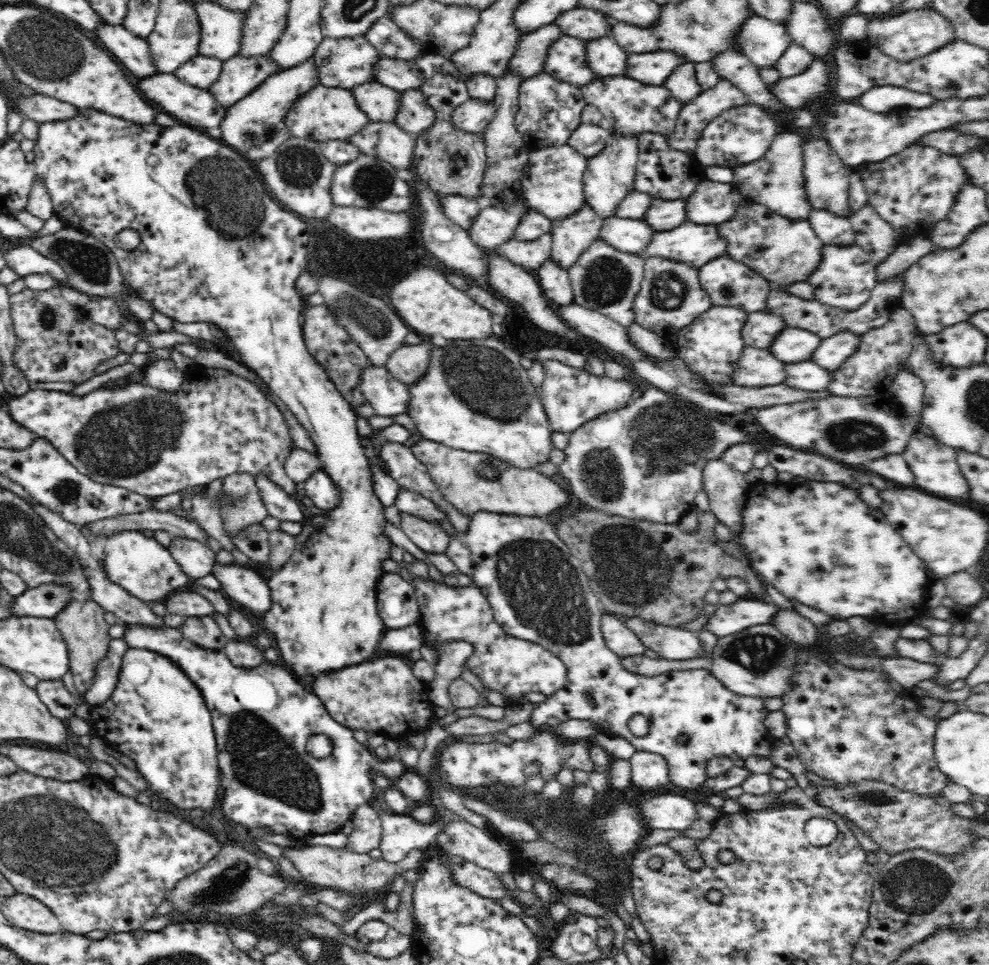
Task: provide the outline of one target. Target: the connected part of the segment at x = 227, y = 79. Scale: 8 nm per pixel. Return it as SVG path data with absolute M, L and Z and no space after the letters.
M236 55L223 61L220 76L208 91L220 105L230 108L242 97L248 96L266 78L276 73L276 70L276 63L267 55Z

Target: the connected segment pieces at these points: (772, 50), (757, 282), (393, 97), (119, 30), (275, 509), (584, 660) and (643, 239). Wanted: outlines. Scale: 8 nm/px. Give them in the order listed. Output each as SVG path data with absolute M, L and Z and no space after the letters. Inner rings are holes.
M754 13L742 24L738 43L748 60L757 68L774 68L793 40L786 32L785 25Z
M728 256L710 260L699 268L700 285L708 293L713 306L734 306L748 314L768 312L767 296L771 282L756 270Z
M374 81L364 82L352 88L358 107L368 115L371 122L394 122L398 106L400 106L400 91L384 86Z
M105 23L90 32L104 42L103 48L112 52L112 56L121 66L126 66L134 76L154 76L159 74L156 65L152 63L148 41L134 35L124 25Z
M267 476L255 478L256 486L269 515L284 521L303 522L305 520L300 501L276 486Z
M478 511L470 516L470 522L468 524L468 530L466 532L456 532L456 535L450 536L450 542L445 550L446 555L450 557L450 560L456 564L458 571L472 577L472 582L476 587L480 589L486 596L486 600L490 603L493 610L493 617L495 621L508 633L516 637L517 639L528 640L534 643L542 645L545 650L552 652L555 656L558 656L567 669L567 682L564 688L558 690L552 695L546 702L542 704L536 704L533 708L532 718L530 718L530 725L537 731L541 731L547 728L547 721L549 718L558 718L562 722L566 720L592 720L597 723L597 730L600 733L612 734L618 737L622 737L630 744L634 745L638 751L653 752L660 754L660 756L666 759L668 763L668 776L671 784L683 789L697 789L700 785L704 785L708 780L708 773L706 773L706 766L712 758L717 756L726 756L732 760L741 758L746 760L750 756L770 757L773 741L776 739L766 729L765 721L769 711L764 707L764 699L754 696L740 696L731 692L728 688L725 688L721 683L711 674L708 669L680 669L674 671L668 671L666 674L660 674L660 676L640 676L633 672L624 669L622 666L621 657L616 653L608 649L603 634L601 631L601 618L606 613L602 609L602 602L598 600L596 594L591 589L591 583L586 573L583 571L581 560L578 560L570 550L570 547L560 539L554 524L546 522L547 519L541 517L531 516L516 516L500 514L497 512ZM636 714L641 714L648 718L650 723L650 731L644 736L636 736L628 728L628 721ZM685 734L688 736L686 742L683 744L678 743L676 738Z
M608 217L603 219L599 237L617 250L638 255L652 241L653 234L644 219Z

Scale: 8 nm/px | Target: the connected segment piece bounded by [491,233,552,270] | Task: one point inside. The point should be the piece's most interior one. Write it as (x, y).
(527, 254)

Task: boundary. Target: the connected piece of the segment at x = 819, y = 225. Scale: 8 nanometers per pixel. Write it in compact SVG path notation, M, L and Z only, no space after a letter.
M814 209L807 220L824 245L846 247L856 243L857 233L849 217Z

